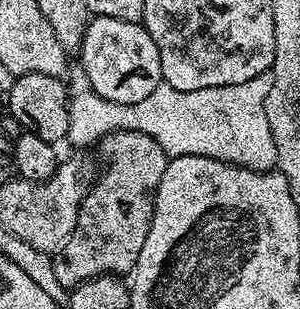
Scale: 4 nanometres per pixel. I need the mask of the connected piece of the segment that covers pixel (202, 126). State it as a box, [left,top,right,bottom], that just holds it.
[66,71,276,172]

